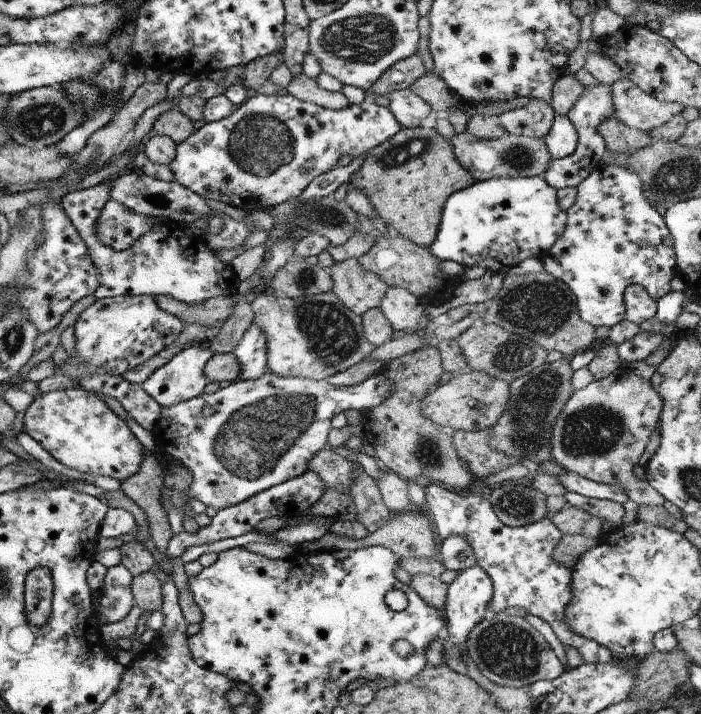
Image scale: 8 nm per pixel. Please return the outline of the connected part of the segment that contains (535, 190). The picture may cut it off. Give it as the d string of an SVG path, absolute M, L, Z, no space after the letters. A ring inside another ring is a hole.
M542 175L532 177L489 178L474 181L471 186L457 190L443 203L435 240L428 246L431 257L438 261L453 261L462 267L480 266L487 271L508 272L525 258L541 257L553 246L559 234L565 232L565 210L561 210L556 199L556 189L549 186Z

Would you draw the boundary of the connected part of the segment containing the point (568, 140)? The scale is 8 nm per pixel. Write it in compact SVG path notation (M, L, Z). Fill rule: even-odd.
M553 112L553 122L543 139L550 154L550 162L569 156L577 144L575 128L566 115L557 112Z

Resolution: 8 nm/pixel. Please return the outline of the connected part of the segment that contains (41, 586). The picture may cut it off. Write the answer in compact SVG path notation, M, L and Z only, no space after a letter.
M34 568L23 580L23 615L31 626L43 626L51 614L52 582L46 568Z

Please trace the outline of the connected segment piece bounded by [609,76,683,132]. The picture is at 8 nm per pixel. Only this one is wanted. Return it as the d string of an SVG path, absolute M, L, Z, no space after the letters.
M625 77L609 85L613 116L625 126L649 132L681 112L679 103L657 102Z

